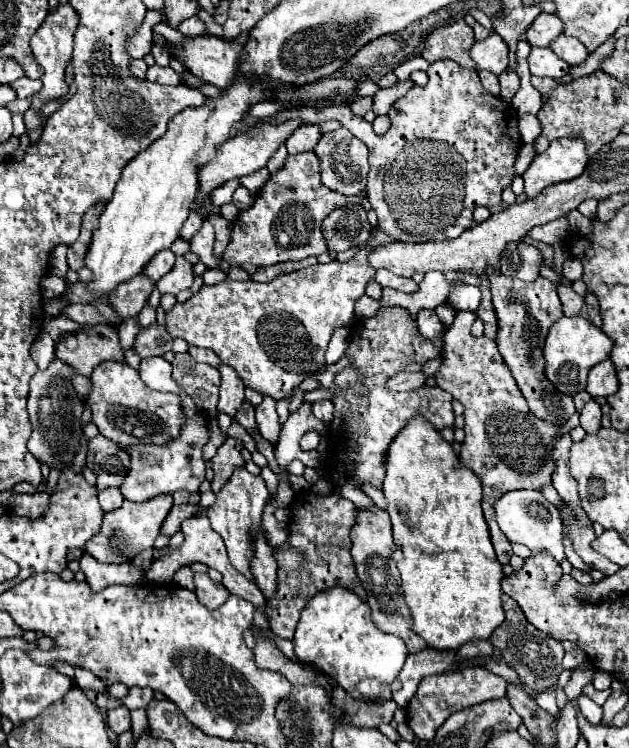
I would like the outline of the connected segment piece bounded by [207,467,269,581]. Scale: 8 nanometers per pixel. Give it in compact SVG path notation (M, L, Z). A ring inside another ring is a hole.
M241 467L241 469L233 471L231 481L225 483L225 487L217 493L217 501L207 511L207 515L213 523L213 529L223 537L223 541L227 545L227 555L231 559L231 565L241 575L245 575L249 581L255 581L253 571L251 571L251 561L255 555L253 543L255 543L257 529L261 527L261 513L263 513L267 501L269 501L269 489L265 485L265 481L261 477L251 475L245 467ZM251 527L253 527L253 535L249 535Z

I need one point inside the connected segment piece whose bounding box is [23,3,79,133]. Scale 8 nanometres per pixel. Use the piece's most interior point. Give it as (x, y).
(52, 44)

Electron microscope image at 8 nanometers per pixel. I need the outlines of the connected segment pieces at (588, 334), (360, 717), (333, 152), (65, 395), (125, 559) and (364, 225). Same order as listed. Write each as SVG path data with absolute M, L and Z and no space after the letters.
M561 317L551 329L549 335L545 339L545 373L549 377L549 381L561 391L561 393L569 393L575 395L579 391L585 389L587 385L587 373L591 367L595 367L597 363L605 361L611 353L613 347L613 339L607 337L601 329L597 329L589 319L585 317Z
M341 687L333 689L331 703L349 715L351 723L357 727L377 727L379 723L389 723L398 709L393 701L355 701Z
M345 127L333 133L325 133L315 147L315 155L321 161L321 181L329 189L339 191L341 195L359 195L365 189L365 179L369 173L367 145L353 137Z
M53 359L45 371L37 371L31 379L29 391L29 421L33 425L33 433L27 441L27 449L35 455L37 461L45 463L49 469L65 469L73 463L75 453L81 447L83 437L83 399L77 395L71 379L75 377L75 369L61 361Z
M171 495L153 497L153 501L145 501L145 503L123 501L123 505L119 509L105 513L101 531L93 539L87 541L85 551L89 555L93 555L99 563L129 563L137 553L153 547L171 507L173 507Z
M343 205L323 219L323 237L331 253L361 247L371 235L363 205Z

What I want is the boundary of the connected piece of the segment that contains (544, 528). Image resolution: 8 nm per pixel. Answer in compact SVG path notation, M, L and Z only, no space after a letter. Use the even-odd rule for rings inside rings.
M509 491L495 503L495 515L501 531L507 535L511 543L521 543L529 547L533 553L547 551L557 561L565 559L563 553L563 529L561 529L561 517L555 505L551 505L539 491Z

